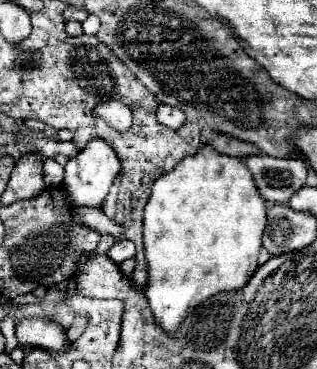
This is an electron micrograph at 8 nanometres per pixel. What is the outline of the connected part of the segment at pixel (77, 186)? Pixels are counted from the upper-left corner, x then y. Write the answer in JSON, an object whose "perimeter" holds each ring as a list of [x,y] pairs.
{"perimeter":[[[93,139],[85,149],[79,151],[77,157],[69,159],[67,165],[65,165],[65,191],[69,195],[69,203],[73,209],[77,207],[101,207],[115,177],[119,175],[119,159],[117,155],[113,153],[113,149],[101,141],[101,139]]]}

